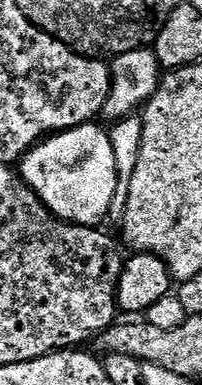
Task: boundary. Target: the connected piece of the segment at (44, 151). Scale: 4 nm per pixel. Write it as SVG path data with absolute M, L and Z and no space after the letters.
M91 122L66 132L56 132L35 144L20 161L22 179L40 197L46 209L59 220L85 228L101 225L110 207L116 204L116 154L112 150L109 131L96 125Z

